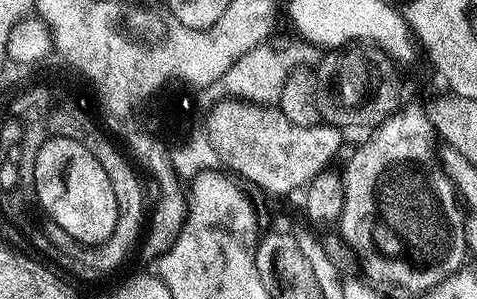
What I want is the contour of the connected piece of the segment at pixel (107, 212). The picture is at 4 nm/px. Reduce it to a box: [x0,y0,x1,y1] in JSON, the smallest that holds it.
[34,137,118,244]

